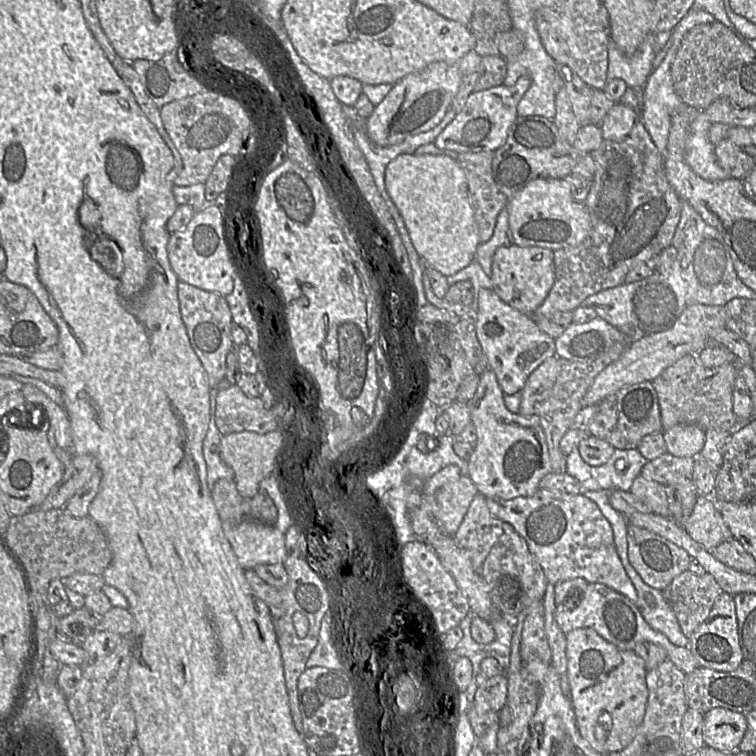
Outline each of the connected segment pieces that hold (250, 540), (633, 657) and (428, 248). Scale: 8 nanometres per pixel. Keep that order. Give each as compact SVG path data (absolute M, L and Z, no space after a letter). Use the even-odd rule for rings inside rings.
M245 520L241 523L222 523L222 527L244 570L253 570L261 564L283 563L288 556L284 533L274 525Z
M578 628L566 634L567 676L578 730L600 754L621 752L633 741L642 724L647 700L647 667L634 651L623 650L592 628Z
M432 154L399 155L387 165L384 183L423 262L449 277L474 261L480 244L479 229L465 173L455 159Z

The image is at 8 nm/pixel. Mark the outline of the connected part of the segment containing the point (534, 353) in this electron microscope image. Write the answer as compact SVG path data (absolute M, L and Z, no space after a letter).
M492 289L474 291L472 306L476 337L504 395L520 392L529 375L545 360L555 356L555 339L544 333L531 315L525 315L503 302Z

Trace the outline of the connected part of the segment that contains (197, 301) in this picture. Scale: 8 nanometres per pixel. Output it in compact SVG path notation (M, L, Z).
M178 282L178 299L182 321L190 345L207 375L210 389L216 388L226 374L226 357L234 347L231 338L232 316L225 297L205 291L185 282Z

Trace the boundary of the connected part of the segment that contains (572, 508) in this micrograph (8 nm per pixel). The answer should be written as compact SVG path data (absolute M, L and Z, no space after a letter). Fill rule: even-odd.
M539 489L532 496L510 500L487 497L487 506L494 516L511 524L525 539L529 551L542 567L548 584L583 578L587 582L602 583L629 599L636 598L640 609L650 607L645 597L639 597L624 569L610 522L588 497Z

